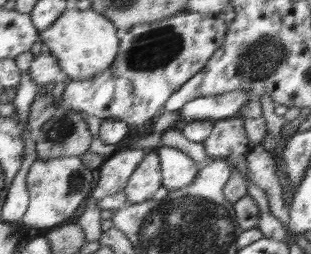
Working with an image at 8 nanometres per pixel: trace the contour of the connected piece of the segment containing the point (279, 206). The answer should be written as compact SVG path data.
M261 143L252 146L246 155L247 179L253 185L264 189L271 201L269 204L271 214L281 221L286 231L289 231L289 209L284 204L283 190L277 175L275 175L276 163L274 156L270 151L266 151Z

